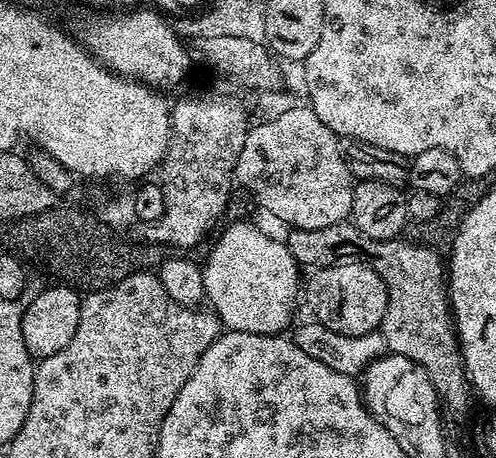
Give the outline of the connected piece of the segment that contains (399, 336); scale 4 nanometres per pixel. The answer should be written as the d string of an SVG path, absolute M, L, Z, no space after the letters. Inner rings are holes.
M354 222L329 224L329 228L312 230L292 229L285 241L289 252L300 267L322 268L333 260L354 260L371 266L387 285L387 311L381 327L386 349L396 354L398 350L411 350L411 357L419 366L431 371L431 350L427 346L460 346L449 301L449 286L445 281L445 262L427 246L403 242L402 237L377 240L365 236Z

